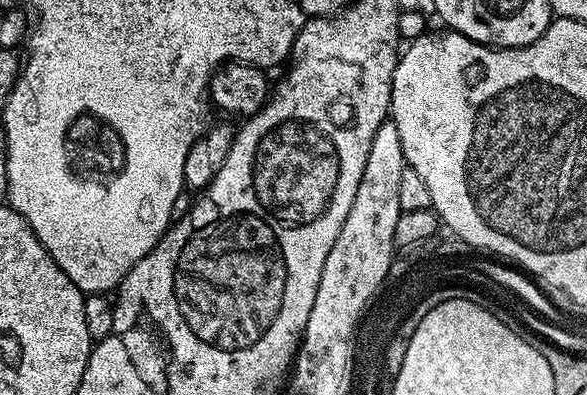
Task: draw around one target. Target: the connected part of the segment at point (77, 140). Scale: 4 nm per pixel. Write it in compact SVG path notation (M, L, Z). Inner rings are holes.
M85 106L85 110L77 110L77 114L65 122L65 130L61 134L61 150L65 150L65 166L69 166L69 174L84 182L98 182L102 188L127 178L130 144L125 142L125 134L117 130L117 122L109 122L105 114L89 110L89 106Z

